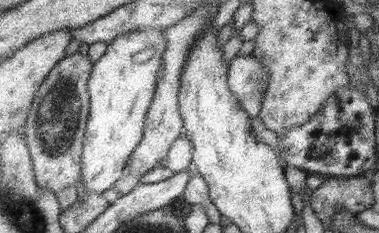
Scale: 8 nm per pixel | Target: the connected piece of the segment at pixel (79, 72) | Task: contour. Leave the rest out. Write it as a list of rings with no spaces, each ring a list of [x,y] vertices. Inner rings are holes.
[[[78,51],[62,57],[39,84],[27,114],[24,139],[36,185],[55,195],[72,189],[80,180],[82,140],[89,109],[87,79],[92,65],[93,62]]]

